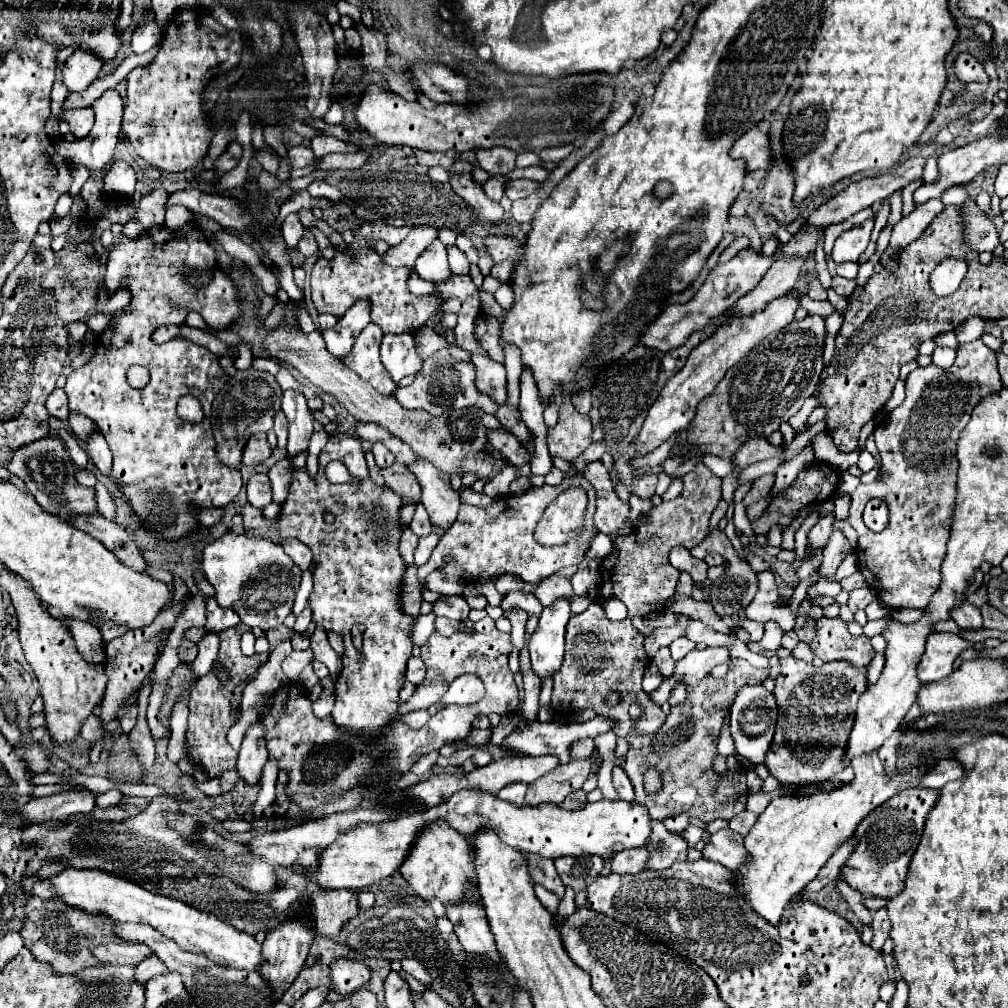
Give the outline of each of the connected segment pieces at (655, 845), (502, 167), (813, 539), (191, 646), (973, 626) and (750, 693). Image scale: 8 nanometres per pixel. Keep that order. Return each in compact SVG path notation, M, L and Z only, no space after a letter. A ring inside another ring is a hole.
M651 820L651 842L649 848L649 862L647 868L651 870L663 870L669 868L673 862L687 860L687 842L673 832L667 832L665 826L659 820Z
M495 146L491 150L477 150L477 162L489 174L509 174L515 170L515 152L511 148Z
M827 512L825 518L823 518L823 520L819 520L819 522L809 530L807 542L809 542L809 546L811 546L811 552L813 552L813 554L817 554L817 550L819 550L819 548L823 550L823 548L827 546L829 536L831 536L831 532L833 532L831 524L833 524L834 520L835 513Z
M184 639L178 650L178 656L182 662L193 662L198 654L198 647L195 643ZM181 651L181 657L180 657ZM185 656L185 658L183 658Z
M961 602L961 606L951 612L951 620L955 620L961 630L983 630L981 611L969 602Z
M763 684L757 686L745 686L737 692L737 698L731 706L731 734L735 740L735 748L741 756L751 760L753 764L761 764L775 732L777 722L777 704L773 692L769 692Z

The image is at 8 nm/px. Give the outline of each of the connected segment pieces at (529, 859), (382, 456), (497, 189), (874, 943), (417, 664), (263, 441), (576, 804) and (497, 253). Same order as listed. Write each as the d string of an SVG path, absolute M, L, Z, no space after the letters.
M523 852L523 858L525 858L527 870L531 872L531 882L533 884L543 884L547 890L557 892L559 898L563 898L565 886L563 886L563 882L559 880L559 876L555 872L553 860L537 856L537 854L529 854L529 852Z
M375 442L373 448L371 448L371 452L373 452L373 456L375 456L375 462L377 462L381 468L387 468L387 466L391 466L391 464L395 462L395 456L393 456L381 442Z
M491 176L491 178L483 184L483 188L485 188L485 194L487 194L491 200L497 200L497 202L499 202L501 196L505 194L507 184L509 184L509 178L507 178L507 176L499 176L499 178Z
M879 908L873 913L871 926L873 926L873 932L875 932L873 940L871 940L871 948L879 952L883 942L889 938L889 928L891 928L886 908Z
M409 658L409 662L407 662L407 680L417 686L419 682L423 682L423 678L425 678L423 660L421 658Z
M259 432L259 436L251 436L247 440L247 446L243 448L243 464L247 466L257 466L263 464L271 456L271 448L267 442L267 436Z
M577 792L577 794L569 796L569 798L565 798L565 800L561 802L561 808L565 808L565 810L579 810L579 808L583 808L585 804L587 804L587 794L585 794L585 792Z
M489 236L485 240L485 246L487 246L487 252L491 254L493 262L501 262L505 258L519 262L521 254L523 254L523 246L519 246L515 240L505 238L505 236Z

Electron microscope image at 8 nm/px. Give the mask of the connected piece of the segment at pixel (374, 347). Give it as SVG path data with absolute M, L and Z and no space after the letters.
M373 322L367 324L361 334L355 338L353 350L343 358L343 364L357 372L363 380L369 380L369 384L383 394L393 394L395 392L395 382L391 380L389 372L381 364L379 358L379 342L383 338L383 330L375 326Z

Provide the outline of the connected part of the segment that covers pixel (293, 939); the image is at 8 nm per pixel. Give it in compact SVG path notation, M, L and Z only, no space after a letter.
M285 918L279 924L275 924L265 942L263 942L263 956L267 958L267 964L259 970L263 974L263 978L267 978L271 982L271 986L275 988L275 1002L283 996L283 992L291 986L291 982L299 976L301 966L305 964L307 958L307 950L313 944L313 930L307 930L307 926L303 926L303 922L297 922L299 918Z

